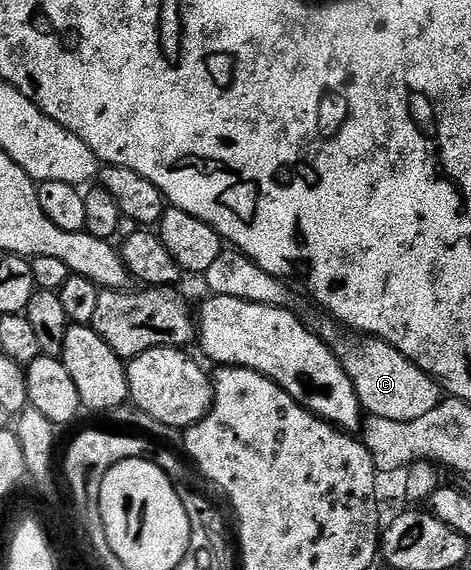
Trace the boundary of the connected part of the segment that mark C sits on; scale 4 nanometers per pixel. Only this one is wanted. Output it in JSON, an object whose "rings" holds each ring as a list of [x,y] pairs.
{"rings":[[[332,319],[325,320],[317,326],[317,333],[338,356],[346,375],[353,382],[354,391],[357,392],[359,403],[366,415],[403,423],[433,412],[433,408],[443,400],[440,383],[427,373],[421,372],[391,345],[379,339],[366,339],[365,346],[350,345],[339,338],[338,325]]]}

